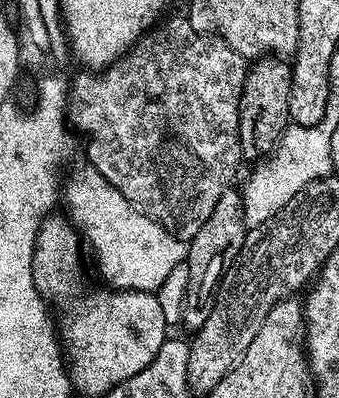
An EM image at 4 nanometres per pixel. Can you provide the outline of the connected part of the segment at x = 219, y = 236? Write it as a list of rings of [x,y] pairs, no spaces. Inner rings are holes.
[[[231,187],[220,195],[216,207],[212,210],[212,215],[208,215],[208,223],[196,231],[196,235],[189,238],[186,250],[186,306],[182,309],[182,325],[189,331],[197,331],[204,327],[204,319],[212,315],[214,306],[214,295],[218,287],[218,282],[231,261],[240,251],[244,243],[248,226],[242,220],[242,194],[237,188]]]

